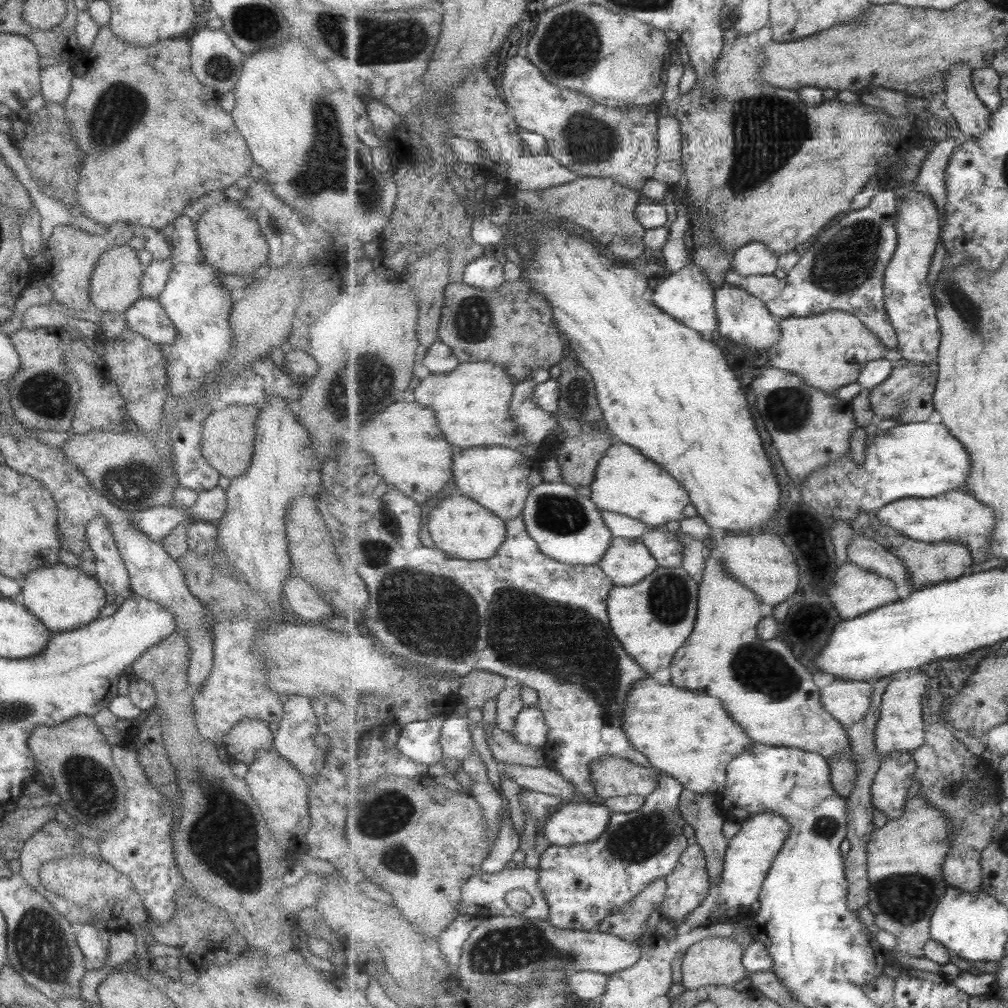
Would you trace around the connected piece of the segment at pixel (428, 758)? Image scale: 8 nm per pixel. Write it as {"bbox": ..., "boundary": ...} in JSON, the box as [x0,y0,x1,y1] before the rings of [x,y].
{"bbox":[396,716,463,773],"boundary":[[[436,716],[432,719],[409,722],[399,729],[399,740],[396,751],[402,756],[411,758],[418,765],[434,765],[439,761],[445,763],[450,773],[463,768],[459,762],[453,762],[444,756],[441,747],[443,722],[446,718]]]}

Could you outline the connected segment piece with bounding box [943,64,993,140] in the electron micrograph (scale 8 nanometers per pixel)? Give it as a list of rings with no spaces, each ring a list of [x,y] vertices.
[[[957,64],[949,69],[949,76],[946,82],[946,92],[944,95],[945,106],[956,119],[961,132],[967,133],[974,138],[982,135],[991,129],[993,111],[979,98],[974,87],[973,68],[967,64]]]

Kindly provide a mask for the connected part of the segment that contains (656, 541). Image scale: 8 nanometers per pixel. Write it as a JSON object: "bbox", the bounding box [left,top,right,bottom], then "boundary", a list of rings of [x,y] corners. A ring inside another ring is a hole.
{"bbox":[641,527,685,568],"boundary":[[[653,527],[652,532],[641,540],[650,548],[651,554],[658,560],[659,565],[677,568],[683,566],[685,544],[677,541],[675,532],[665,533]]]}

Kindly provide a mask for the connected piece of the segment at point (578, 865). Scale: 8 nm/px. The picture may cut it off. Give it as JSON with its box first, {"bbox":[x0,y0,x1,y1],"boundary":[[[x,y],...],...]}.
{"bbox":[539,771,689,932],"boundary":[[[660,771],[658,773],[660,779],[657,790],[646,800],[646,805],[627,815],[623,812],[613,814],[607,831],[595,842],[575,846],[552,844],[539,856],[540,886],[550,908],[548,921],[553,926],[587,932],[596,930],[603,919],[631,903],[645,888],[654,884],[655,880],[666,878],[674,872],[681,855],[689,846],[688,836],[684,832],[687,821],[680,810],[684,786],[674,777]]]}

